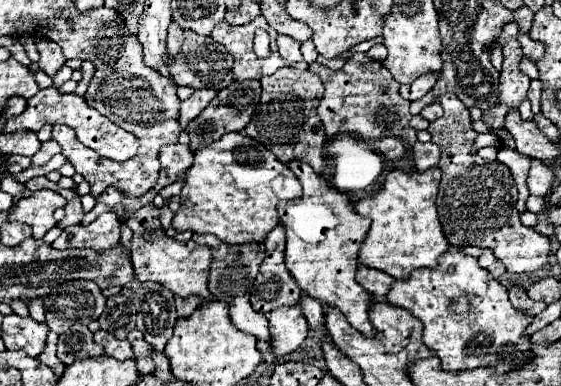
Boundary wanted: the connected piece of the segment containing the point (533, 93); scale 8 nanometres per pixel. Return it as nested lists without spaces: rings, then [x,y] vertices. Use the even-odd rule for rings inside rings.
[[[532,79],[530,81],[530,89],[528,89],[528,99],[532,103],[532,113],[540,111],[540,91],[542,91],[540,79]]]

